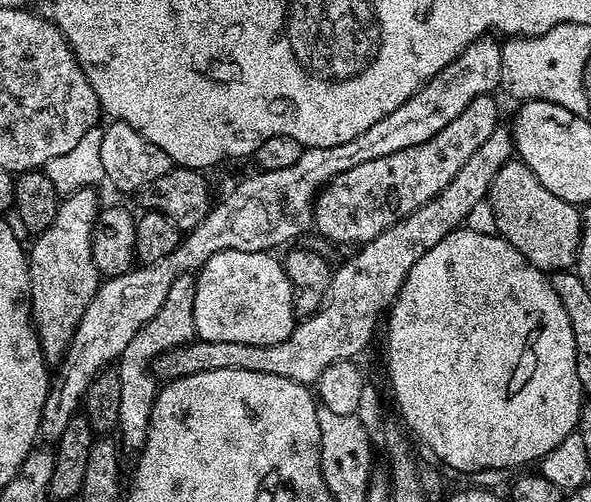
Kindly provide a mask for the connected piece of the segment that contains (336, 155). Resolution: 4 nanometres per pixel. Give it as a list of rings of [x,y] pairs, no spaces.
[[[479,38],[473,44],[469,44],[466,50],[453,61],[444,67],[437,76],[429,80],[414,93],[397,110],[391,112],[377,123],[373,123],[368,131],[361,132],[346,143],[334,145],[332,147],[304,148],[301,158],[284,170],[269,171],[263,170],[255,172],[244,179],[223,202],[212,204],[211,209],[180,240],[179,245],[165,255],[165,259],[157,259],[148,265],[140,264],[138,267],[132,267],[125,275],[106,278],[100,284],[98,291],[93,295],[89,307],[85,307],[85,315],[81,315],[81,323],[77,323],[77,331],[73,339],[67,345],[67,353],[64,355],[57,372],[60,373],[59,385],[52,384],[47,390],[45,407],[43,408],[43,418],[39,424],[39,437],[55,443],[59,436],[69,427],[69,419],[73,419],[80,412],[87,396],[87,388],[92,381],[100,376],[99,373],[107,364],[118,362],[119,356],[133,343],[133,335],[161,311],[161,303],[165,303],[165,295],[169,295],[169,287],[181,276],[194,274],[202,269],[203,265],[213,255],[221,251],[249,251],[250,253],[270,252],[278,249],[277,247],[290,244],[291,239],[297,238],[307,229],[311,229],[314,222],[314,200],[318,196],[320,189],[332,181],[337,175],[349,171],[358,164],[369,163],[370,160],[383,158],[385,155],[404,150],[407,147],[417,146],[418,143],[425,143],[431,139],[437,131],[447,127],[449,123],[465,111],[465,107],[473,99],[492,94],[499,86],[501,77],[501,55],[502,46],[494,38]]]

